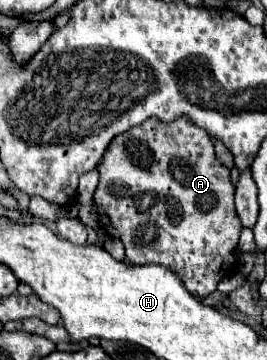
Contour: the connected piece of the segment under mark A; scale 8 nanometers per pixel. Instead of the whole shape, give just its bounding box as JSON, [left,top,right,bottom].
[94,116,242,298]

